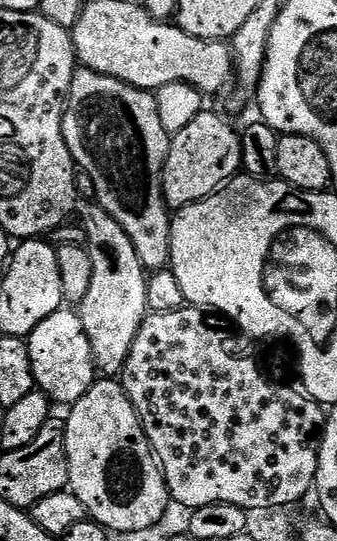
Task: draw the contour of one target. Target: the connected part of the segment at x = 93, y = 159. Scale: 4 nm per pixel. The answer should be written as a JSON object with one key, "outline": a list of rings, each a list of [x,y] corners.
{"outline":[[[75,69],[62,117],[62,131],[68,152],[72,152],[74,157],[75,167],[90,177],[94,185],[93,197],[98,205],[112,215],[124,232],[128,232],[128,240],[132,240],[143,270],[153,272],[167,269],[170,265],[172,211],[166,204],[166,197],[162,195],[162,173],[170,151],[171,135],[166,133],[164,124],[160,124],[160,112],[156,112],[153,93],[129,86],[118,78],[104,76],[95,70]]]}

